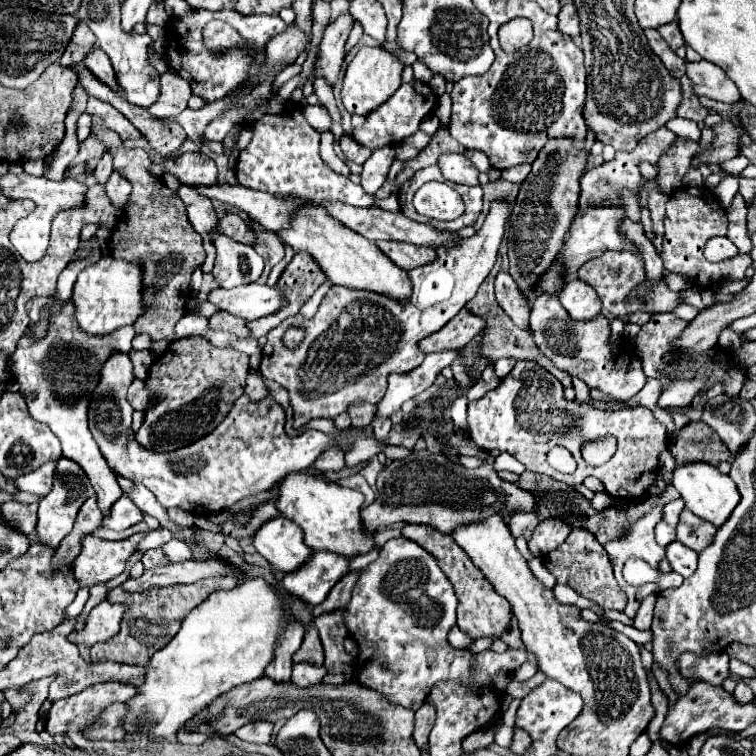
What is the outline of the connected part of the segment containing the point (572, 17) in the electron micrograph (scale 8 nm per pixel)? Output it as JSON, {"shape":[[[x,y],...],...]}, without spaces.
{"shape":[[[571,2],[561,6],[561,12],[559,12],[557,18],[559,18],[559,32],[561,34],[567,34],[567,36],[577,36],[579,34],[577,32],[579,16],[577,16],[577,8]]]}

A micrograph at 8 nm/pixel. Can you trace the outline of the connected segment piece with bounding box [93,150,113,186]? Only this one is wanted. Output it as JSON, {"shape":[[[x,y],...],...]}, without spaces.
{"shape":[[[105,150],[103,158],[99,160],[97,168],[93,170],[93,176],[95,176],[97,184],[99,184],[99,186],[105,186],[105,184],[107,184],[107,178],[111,176],[111,172],[113,172],[113,162],[111,162],[111,156],[109,156],[109,152]]]}

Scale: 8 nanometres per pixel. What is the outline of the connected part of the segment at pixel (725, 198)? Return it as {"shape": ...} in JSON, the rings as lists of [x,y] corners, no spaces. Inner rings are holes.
{"shape":[[[723,172],[723,178],[719,182],[719,186],[713,190],[713,194],[717,196],[719,204],[723,208],[727,208],[735,196],[735,192],[739,190],[739,180],[741,176],[739,174],[731,174],[731,172]]]}

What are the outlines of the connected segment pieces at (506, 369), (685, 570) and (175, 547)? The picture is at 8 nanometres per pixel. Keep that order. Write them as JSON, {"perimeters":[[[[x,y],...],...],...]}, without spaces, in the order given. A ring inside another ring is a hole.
{"perimeters":[[[[501,358],[501,360],[497,360],[497,362],[495,362],[495,372],[497,372],[497,376],[499,376],[499,378],[505,378],[505,376],[515,368],[515,364],[517,364],[515,358]]],[[[671,542],[667,546],[667,560],[669,560],[671,568],[677,574],[681,574],[683,578],[689,578],[697,568],[697,552],[689,550],[681,542]]],[[[175,538],[169,540],[167,544],[163,544],[161,548],[165,550],[165,556],[169,558],[169,562],[173,562],[173,564],[193,558],[189,546],[185,542],[181,542],[181,540],[175,540]]]]}

